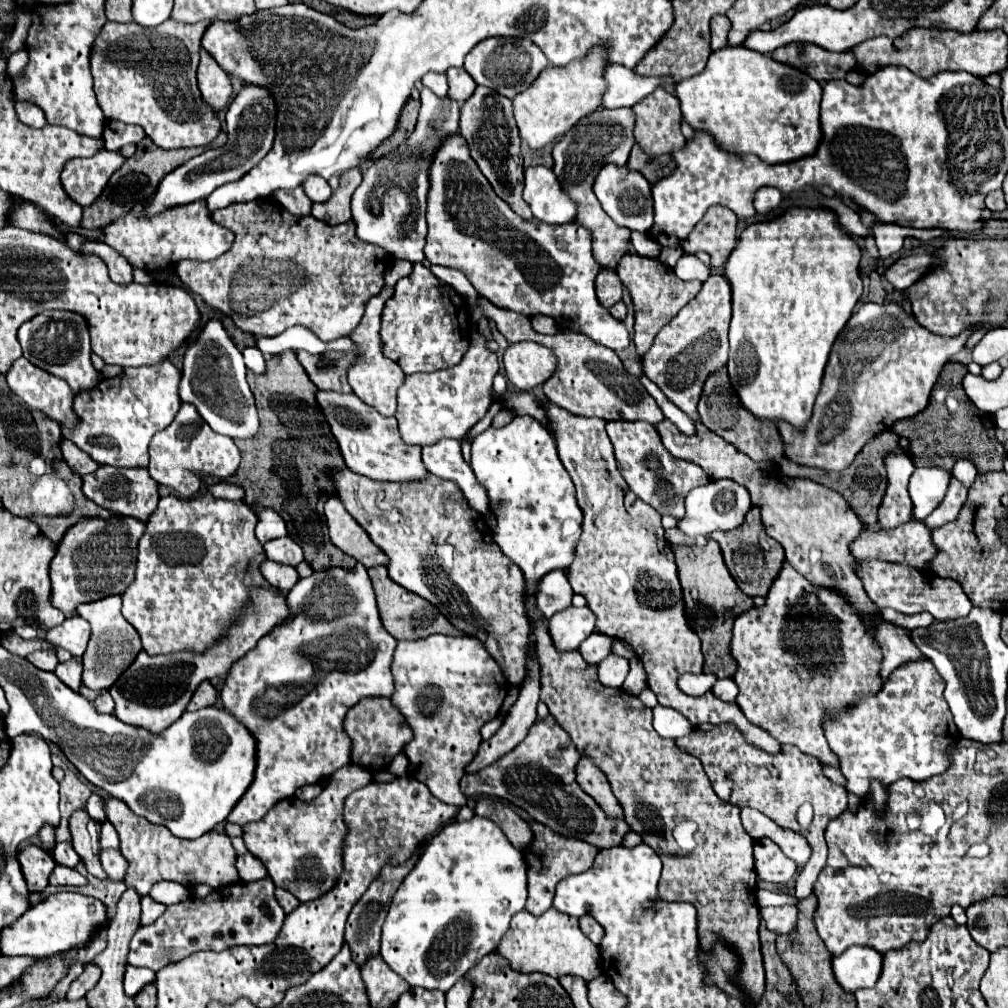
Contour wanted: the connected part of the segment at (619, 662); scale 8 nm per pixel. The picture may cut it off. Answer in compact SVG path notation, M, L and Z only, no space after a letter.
M610 654L598 664L598 676L604 686L620 688L628 676L628 660L616 654Z

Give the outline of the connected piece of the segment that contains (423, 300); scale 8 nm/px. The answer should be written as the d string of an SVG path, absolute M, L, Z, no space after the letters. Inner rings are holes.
M414 264L412 274L398 280L394 296L384 306L380 328L382 352L386 358L394 360L404 374L454 366L468 350L468 336L460 318L468 318L466 300L452 286L442 284L430 268Z

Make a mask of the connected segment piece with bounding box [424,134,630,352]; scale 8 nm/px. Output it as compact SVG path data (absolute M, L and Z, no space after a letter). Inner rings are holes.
M450 134L450 138L446 138L442 146L438 146L438 152L434 152L434 158L430 162L430 198L426 202L428 236L424 254L430 264L440 264L464 272L478 294L500 308L508 308L518 314L548 314L556 320L558 328L582 332L594 342L616 352L628 348L628 330L596 300L594 278L600 272L600 266L592 258L590 232L584 230L584 226L580 226L578 222L554 226L538 222L536 218L530 222L518 218L510 210L510 206L494 194L490 182L484 178L478 164L470 156L466 138L462 138L460 134Z

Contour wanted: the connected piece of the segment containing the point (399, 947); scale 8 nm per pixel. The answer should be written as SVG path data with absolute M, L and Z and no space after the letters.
M488 818L450 822L426 844L414 870L402 880L382 926L380 956L410 986L448 992L478 960L496 950L514 914L526 904L526 862L504 832Z

